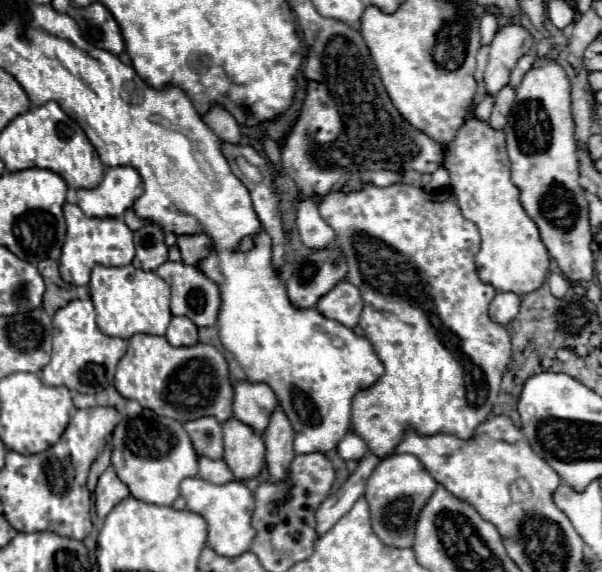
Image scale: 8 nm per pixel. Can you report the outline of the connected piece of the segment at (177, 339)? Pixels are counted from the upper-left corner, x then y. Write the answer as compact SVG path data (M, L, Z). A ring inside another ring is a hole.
M174 316L166 330L166 340L172 346L194 346L198 344L198 328L190 318Z

